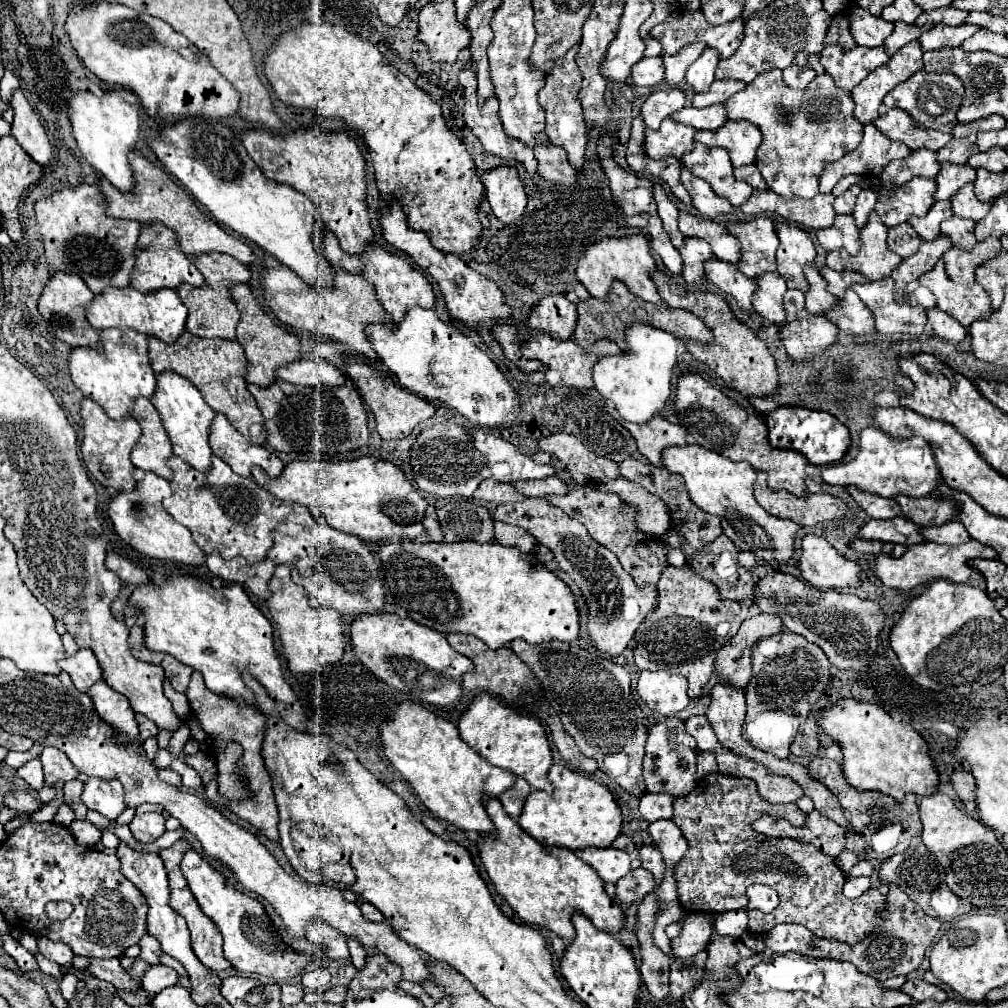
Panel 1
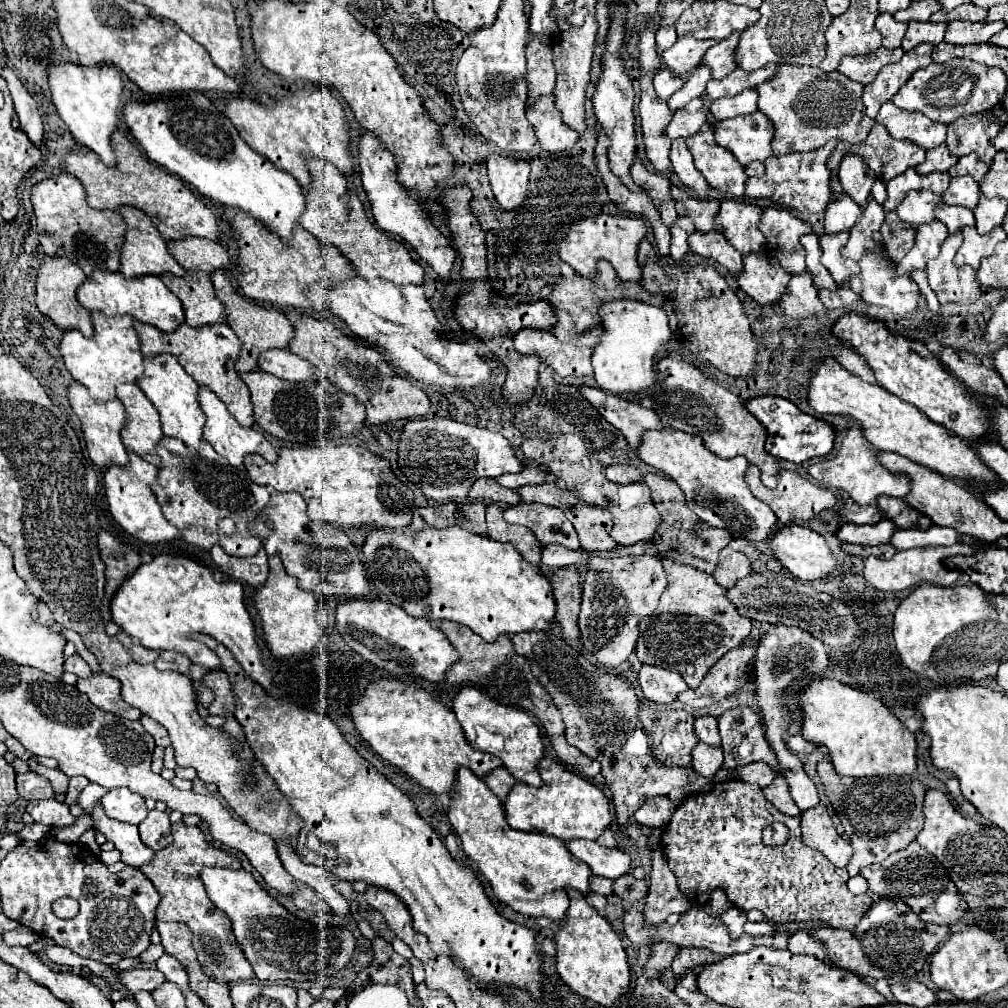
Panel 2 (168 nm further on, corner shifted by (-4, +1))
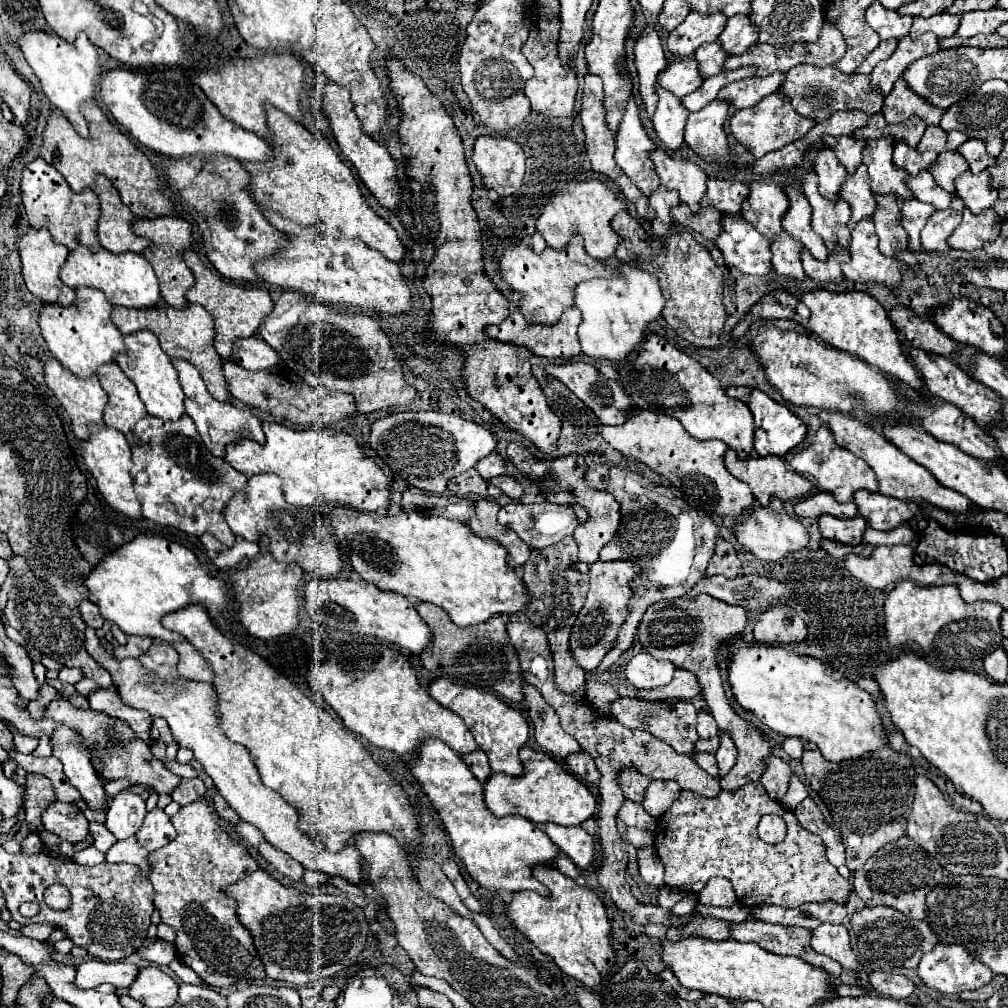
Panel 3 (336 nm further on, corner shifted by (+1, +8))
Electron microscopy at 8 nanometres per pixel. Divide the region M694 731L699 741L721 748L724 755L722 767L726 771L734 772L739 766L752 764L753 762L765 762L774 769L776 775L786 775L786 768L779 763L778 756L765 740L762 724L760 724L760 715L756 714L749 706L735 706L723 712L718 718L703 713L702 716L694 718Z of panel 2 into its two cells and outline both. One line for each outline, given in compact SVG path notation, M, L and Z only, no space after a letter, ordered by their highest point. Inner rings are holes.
M735 706L723 712L718 717L718 729L722 740L721 750L723 751L724 761L722 767L726 771L734 772L739 766L752 764L753 762L765 762L774 769L776 775L786 775L786 768L779 763L778 756L765 740L760 715L756 714L749 706Z
M703 713L702 716L694 718L694 731L699 741L721 748L722 740L718 729L718 718Z

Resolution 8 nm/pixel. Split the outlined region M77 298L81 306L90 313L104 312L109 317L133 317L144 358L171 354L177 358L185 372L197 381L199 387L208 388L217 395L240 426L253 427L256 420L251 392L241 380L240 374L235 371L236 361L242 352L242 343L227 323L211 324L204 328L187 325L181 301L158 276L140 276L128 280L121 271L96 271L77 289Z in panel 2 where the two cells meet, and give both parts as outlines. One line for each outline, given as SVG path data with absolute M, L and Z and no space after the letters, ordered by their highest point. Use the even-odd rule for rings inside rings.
M96 271L77 289L79 303L88 312L104 312L111 316L131 316L133 319L163 332L175 332L185 323L185 312L179 298L165 286L158 276L140 276L132 280L120 272Z
M139 321L134 322L134 326L139 334L141 353L144 358L171 354L177 358L185 372L197 381L199 387L208 388L211 393L217 395L240 426L253 427L256 420L251 392L241 380L240 374L235 371L236 361L242 352L242 343L227 323L211 324L204 328L193 328L184 323L179 326L178 330L170 333Z

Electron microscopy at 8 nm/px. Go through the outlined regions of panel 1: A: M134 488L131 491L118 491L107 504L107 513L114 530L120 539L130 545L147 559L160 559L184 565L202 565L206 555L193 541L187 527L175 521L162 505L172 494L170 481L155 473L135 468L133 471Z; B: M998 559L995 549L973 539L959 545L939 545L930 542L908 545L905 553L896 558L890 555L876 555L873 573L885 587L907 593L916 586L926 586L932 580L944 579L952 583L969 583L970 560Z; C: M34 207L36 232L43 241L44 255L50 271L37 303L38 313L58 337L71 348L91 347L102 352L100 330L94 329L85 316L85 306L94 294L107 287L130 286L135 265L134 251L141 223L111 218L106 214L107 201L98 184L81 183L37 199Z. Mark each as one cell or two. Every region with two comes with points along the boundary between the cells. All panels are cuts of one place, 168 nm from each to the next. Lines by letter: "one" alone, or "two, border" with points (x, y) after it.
A: one
B: one
C: two, border (51, 275), (57, 269), (77, 274), (93, 294)

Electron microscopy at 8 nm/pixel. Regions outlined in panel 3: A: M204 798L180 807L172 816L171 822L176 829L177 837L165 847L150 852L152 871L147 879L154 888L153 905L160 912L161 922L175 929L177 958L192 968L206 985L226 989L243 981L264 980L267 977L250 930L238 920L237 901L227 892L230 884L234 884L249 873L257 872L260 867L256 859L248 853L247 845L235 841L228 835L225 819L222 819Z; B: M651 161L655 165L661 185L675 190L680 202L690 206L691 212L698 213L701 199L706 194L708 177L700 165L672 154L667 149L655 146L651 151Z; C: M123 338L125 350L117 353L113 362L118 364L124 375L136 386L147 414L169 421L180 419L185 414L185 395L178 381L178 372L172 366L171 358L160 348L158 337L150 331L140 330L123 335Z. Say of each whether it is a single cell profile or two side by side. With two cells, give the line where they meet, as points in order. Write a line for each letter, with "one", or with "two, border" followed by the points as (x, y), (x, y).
A: one
B: one
C: one

